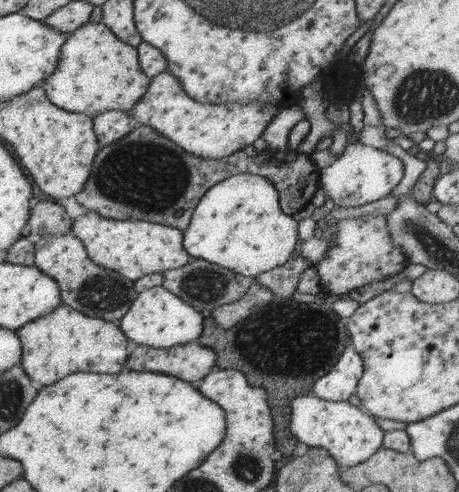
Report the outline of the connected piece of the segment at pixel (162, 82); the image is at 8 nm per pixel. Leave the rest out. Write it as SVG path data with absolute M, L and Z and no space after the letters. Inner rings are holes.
M163 71L151 78L145 94L131 110L141 125L154 128L185 152L199 158L220 159L252 144L281 109L273 101L263 105L257 101L247 104L200 103L186 95L176 76Z

